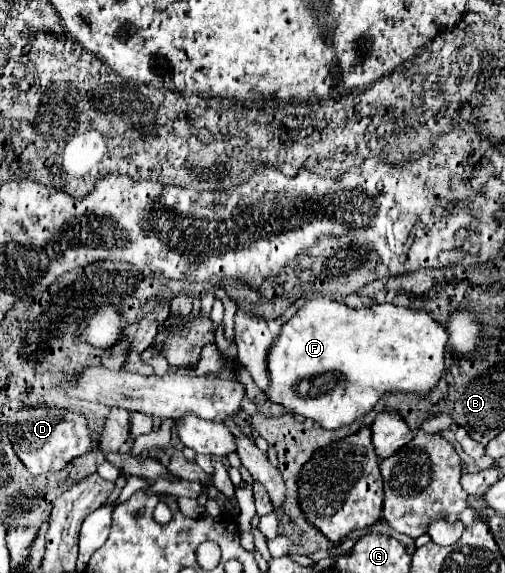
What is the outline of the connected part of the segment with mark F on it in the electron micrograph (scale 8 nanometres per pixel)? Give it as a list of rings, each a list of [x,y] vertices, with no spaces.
[[[314,298],[284,324],[282,334],[270,348],[268,372],[272,386],[266,390],[266,396],[286,410],[322,424],[326,430],[350,426],[368,414],[386,392],[410,392],[418,398],[430,394],[444,374],[446,342],[446,330],[422,308],[412,310],[394,304],[374,304],[354,310],[344,302]]]

